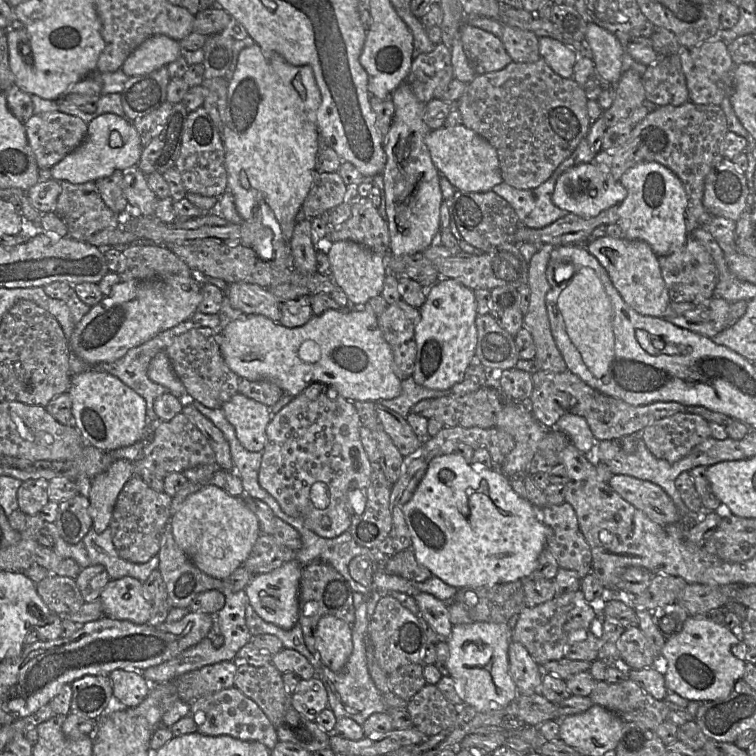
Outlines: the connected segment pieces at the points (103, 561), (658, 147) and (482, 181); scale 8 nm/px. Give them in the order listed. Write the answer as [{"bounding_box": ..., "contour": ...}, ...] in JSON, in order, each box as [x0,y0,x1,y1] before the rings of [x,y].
[{"bounding_box":[82,530,159,583],"contour":[[[91,530],[82,541],[92,565],[103,565],[111,579],[132,577],[144,583],[150,574],[159,568],[159,557],[146,563],[133,563],[122,559],[113,544],[111,530],[101,533]]]},{"bounding_box":[593,101,727,238],"contour":[[[691,101],[679,106],[663,105],[649,112],[633,127],[623,146],[615,150],[602,149],[593,162],[607,167],[617,181],[630,168],[642,162],[658,162],[672,170],[681,180],[686,193],[689,238],[691,229],[719,224],[719,219],[704,207],[704,184],[709,171],[723,158],[722,142],[727,131],[726,116],[718,105],[701,105]]]},{"bounding_box":[425,124,503,192],"contour":[[[460,124],[433,129],[426,135],[425,143],[440,174],[446,177],[457,190],[488,192],[503,182],[495,148],[466,126]]]}]

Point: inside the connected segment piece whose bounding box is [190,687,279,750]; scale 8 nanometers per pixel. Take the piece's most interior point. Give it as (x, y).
(229, 712)

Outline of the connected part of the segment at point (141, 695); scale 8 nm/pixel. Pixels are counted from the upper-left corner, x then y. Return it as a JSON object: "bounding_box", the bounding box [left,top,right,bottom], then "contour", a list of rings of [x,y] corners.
{"bounding_box":[109,670,151,708],"contour":[[[114,670],[109,678],[113,695],[122,707],[135,708],[148,696],[151,685],[140,671]]]}

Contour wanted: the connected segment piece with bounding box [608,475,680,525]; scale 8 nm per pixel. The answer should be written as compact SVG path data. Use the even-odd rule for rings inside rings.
M613 475L608 485L655 523L670 525L680 521L676 505L658 485L626 475Z

